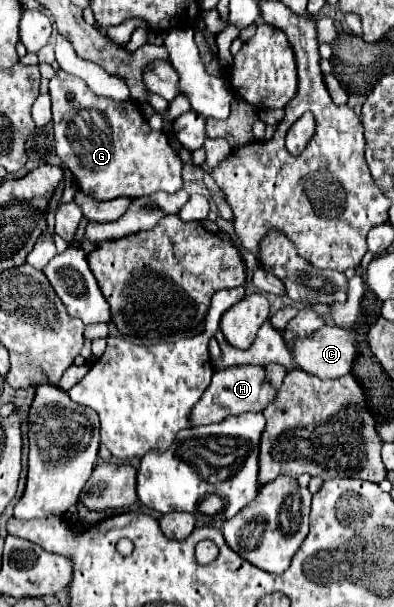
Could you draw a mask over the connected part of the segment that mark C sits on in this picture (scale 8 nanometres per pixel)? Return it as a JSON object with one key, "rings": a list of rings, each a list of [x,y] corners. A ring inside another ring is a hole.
{"rings":[[[329,324],[317,338],[301,338],[289,354],[299,370],[319,378],[337,378],[353,368],[355,340],[353,334]]]}

